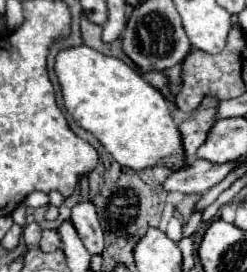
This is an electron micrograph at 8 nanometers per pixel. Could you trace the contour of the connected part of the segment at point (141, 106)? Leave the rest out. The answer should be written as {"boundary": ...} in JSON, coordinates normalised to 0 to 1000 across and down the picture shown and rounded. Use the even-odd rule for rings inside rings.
{"boundary":[[[308,165],[227,202],[219,261],[251,327],[259,393],[291,438],[364,482],[486,607],[526,621],[623,607],[672,607],[688,621],[745,614],[729,482],[680,408],[672,364],[494,217],[437,210],[348,165]]]}

